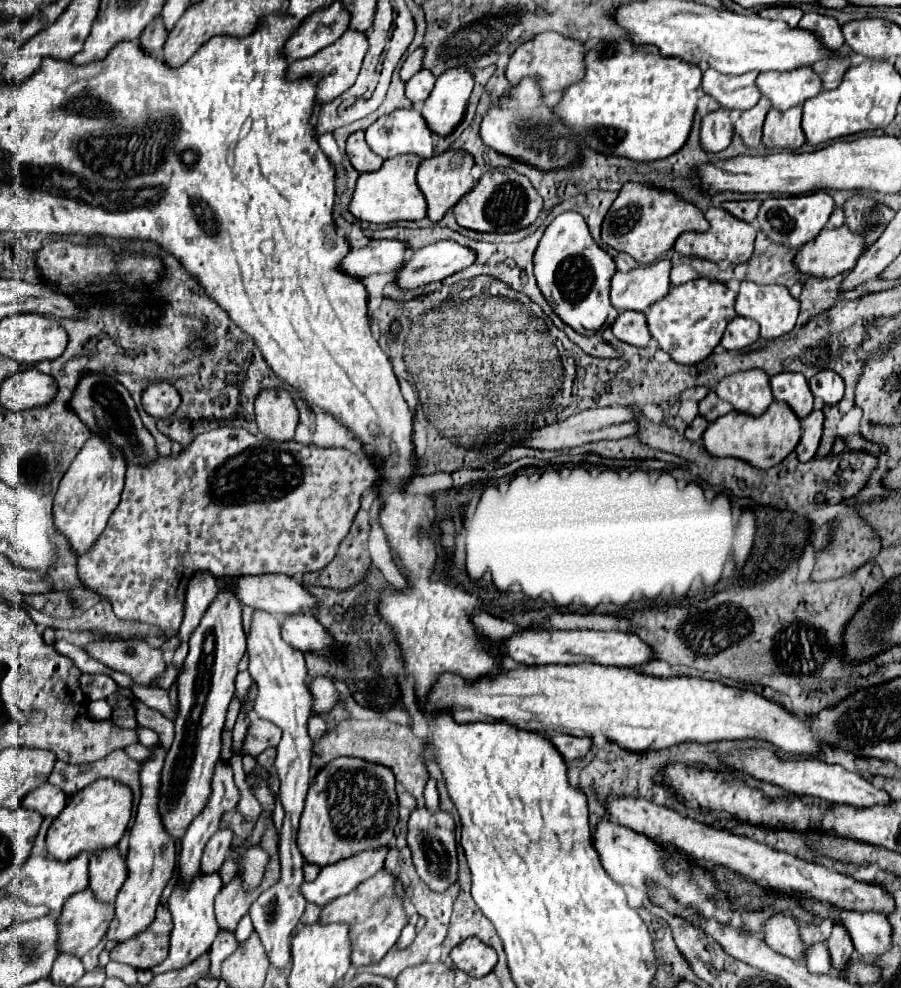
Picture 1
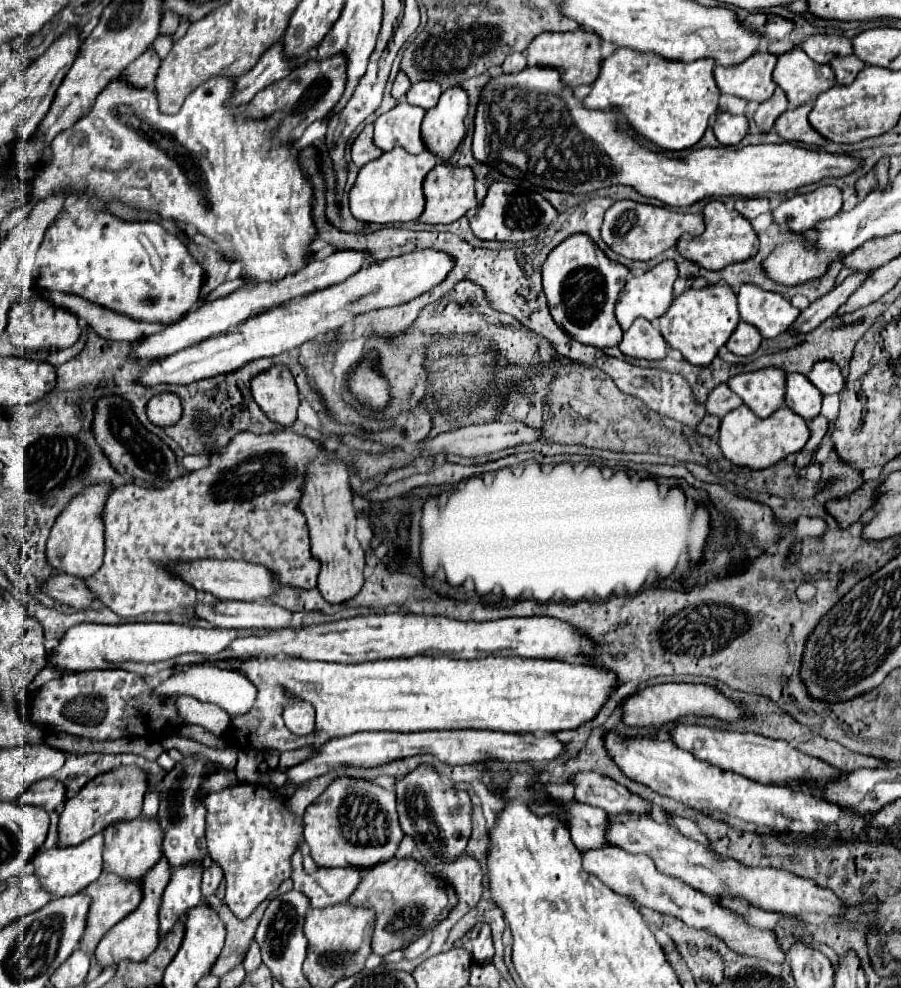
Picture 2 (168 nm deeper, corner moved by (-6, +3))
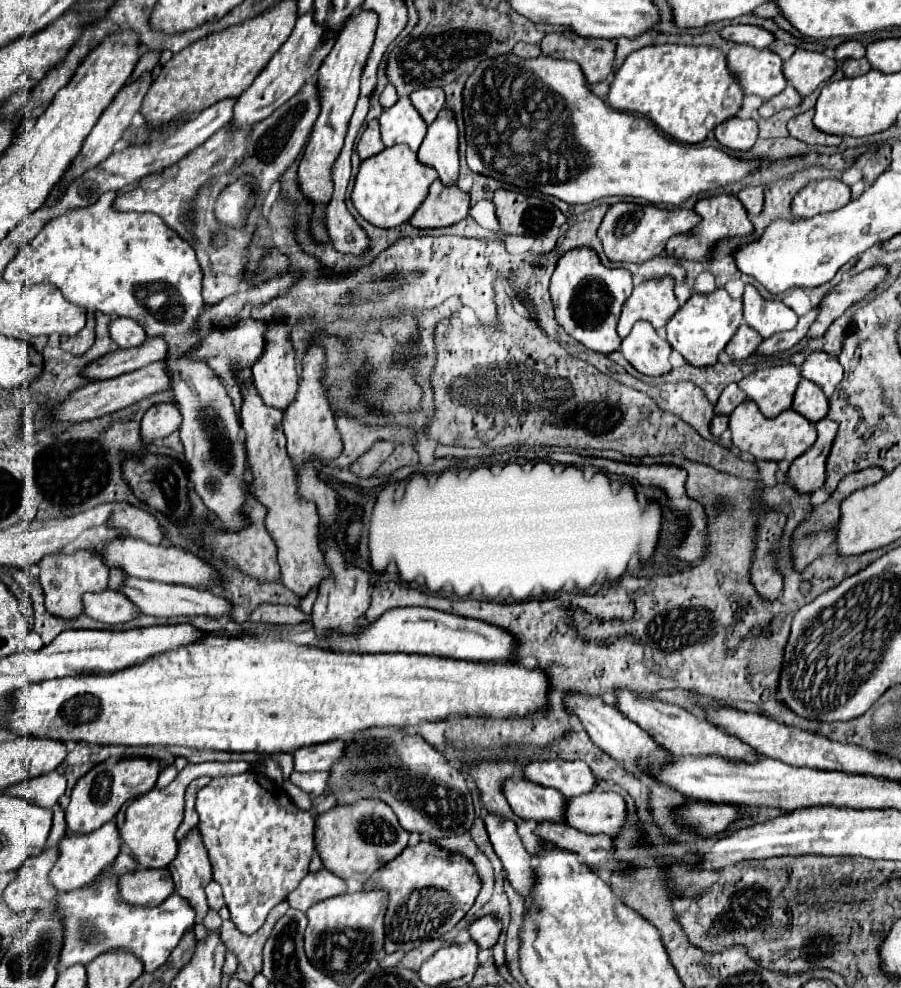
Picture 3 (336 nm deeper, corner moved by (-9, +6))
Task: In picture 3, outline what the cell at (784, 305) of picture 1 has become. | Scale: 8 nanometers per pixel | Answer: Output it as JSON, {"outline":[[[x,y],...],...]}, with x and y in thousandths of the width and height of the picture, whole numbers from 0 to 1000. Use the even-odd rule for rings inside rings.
{"outline":[[[837,289],[826,294],[826,324],[835,330],[846,342],[855,342],[861,336],[879,334],[886,326],[886,320],[866,304],[848,304]]]}

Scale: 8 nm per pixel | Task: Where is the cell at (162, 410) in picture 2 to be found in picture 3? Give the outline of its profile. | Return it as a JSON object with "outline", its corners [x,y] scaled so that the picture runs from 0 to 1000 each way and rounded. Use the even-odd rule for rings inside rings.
{"outline":[[[178,407],[171,409],[158,423],[158,443],[162,447],[175,445],[175,443],[184,443],[186,439],[191,439],[193,435],[198,435],[202,427],[202,421],[195,413],[195,409],[189,407]]]}

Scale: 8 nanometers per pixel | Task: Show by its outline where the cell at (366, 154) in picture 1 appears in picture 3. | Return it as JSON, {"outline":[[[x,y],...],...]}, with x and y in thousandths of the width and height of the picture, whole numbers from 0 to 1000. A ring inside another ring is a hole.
{"outline":[[[420,121],[408,123],[408,128],[406,128],[395,152],[397,152],[400,162],[406,162],[406,160],[411,160],[411,158],[415,158],[415,156],[426,152],[426,146],[424,146],[422,134],[420,134]]]}

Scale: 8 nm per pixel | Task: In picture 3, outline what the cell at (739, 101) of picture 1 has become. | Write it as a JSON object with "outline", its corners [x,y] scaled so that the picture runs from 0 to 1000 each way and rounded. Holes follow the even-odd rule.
{"outline":[[[815,45],[808,55],[808,69],[817,77],[826,95],[839,95],[848,101],[872,89],[868,59],[857,51],[841,51],[830,45]]]}

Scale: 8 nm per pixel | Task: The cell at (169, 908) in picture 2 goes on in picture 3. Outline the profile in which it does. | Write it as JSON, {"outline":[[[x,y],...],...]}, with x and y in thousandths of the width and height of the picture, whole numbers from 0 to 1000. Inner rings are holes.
{"outline":[[[131,887],[113,889],[107,897],[95,897],[95,899],[75,903],[75,905],[67,905],[60,911],[60,913],[67,913],[67,917],[75,917],[75,921],[71,921],[71,929],[75,929],[75,949],[71,951],[71,966],[67,970],[67,980],[75,980],[75,978],[82,978],[82,976],[98,976],[102,970],[107,970],[113,964],[120,964],[122,960],[124,962],[138,960],[138,962],[147,962],[153,970],[158,970],[160,982],[169,984],[184,974],[189,964],[198,957],[204,941],[215,937],[218,921],[198,903],[191,903],[189,909],[184,909],[178,917],[171,917],[171,919],[166,919],[166,917],[144,917],[133,909],[129,891],[131,891]]]}

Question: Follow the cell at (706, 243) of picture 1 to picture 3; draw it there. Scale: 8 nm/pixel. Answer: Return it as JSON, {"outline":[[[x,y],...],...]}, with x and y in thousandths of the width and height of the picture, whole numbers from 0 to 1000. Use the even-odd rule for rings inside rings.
{"outline":[[[797,196],[797,198],[779,200],[779,202],[772,204],[770,213],[779,219],[779,225],[770,233],[744,241],[744,245],[739,247],[739,257],[750,259],[750,261],[759,261],[759,263],[784,265],[799,243],[817,241],[817,239],[832,239],[837,235],[837,229],[835,229],[832,221],[830,221],[830,217],[826,213],[826,209],[819,204],[817,198]]]}

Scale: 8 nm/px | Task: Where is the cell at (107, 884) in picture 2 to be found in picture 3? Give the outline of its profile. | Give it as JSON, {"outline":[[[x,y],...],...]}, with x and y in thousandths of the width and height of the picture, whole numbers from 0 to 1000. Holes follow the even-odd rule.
{"outline":[[[186,879],[178,881],[149,881],[131,889],[135,909],[147,917],[175,917],[191,905],[191,889]]]}

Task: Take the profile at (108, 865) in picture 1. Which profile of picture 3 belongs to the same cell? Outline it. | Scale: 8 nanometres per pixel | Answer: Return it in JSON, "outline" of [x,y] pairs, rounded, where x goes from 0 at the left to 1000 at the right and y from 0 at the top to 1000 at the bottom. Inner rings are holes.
{"outline":[[[224,771],[224,773],[209,773],[184,798],[166,800],[164,804],[142,812],[129,824],[129,836],[138,856],[144,860],[144,866],[151,870],[153,879],[184,879],[198,860],[195,840],[202,832],[204,822],[204,802],[209,794],[220,785],[240,787],[244,783],[271,783],[277,779],[275,771]]]}

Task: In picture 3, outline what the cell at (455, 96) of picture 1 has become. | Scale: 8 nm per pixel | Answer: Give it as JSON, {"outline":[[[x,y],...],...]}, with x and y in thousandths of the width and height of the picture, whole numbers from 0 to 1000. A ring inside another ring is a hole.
{"outline":[[[493,109],[475,128],[475,136],[464,152],[466,164],[484,170],[493,186],[504,186],[508,180],[508,126],[504,113]]]}

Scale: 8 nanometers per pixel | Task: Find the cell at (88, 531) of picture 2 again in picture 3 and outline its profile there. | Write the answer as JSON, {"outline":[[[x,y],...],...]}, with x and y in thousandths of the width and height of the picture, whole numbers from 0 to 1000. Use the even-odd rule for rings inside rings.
{"outline":[[[84,557],[82,561],[51,561],[44,567],[42,575],[42,585],[51,603],[51,615],[55,621],[62,621],[67,626],[82,626],[91,621],[91,601],[118,597],[122,579],[111,561],[102,561],[102,557]]]}

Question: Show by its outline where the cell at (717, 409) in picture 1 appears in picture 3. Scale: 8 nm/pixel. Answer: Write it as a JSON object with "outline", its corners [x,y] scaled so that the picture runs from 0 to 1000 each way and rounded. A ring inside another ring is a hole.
{"outline":[[[810,389],[801,399],[799,399],[799,405],[797,409],[792,411],[792,419],[810,419],[821,407],[828,405],[828,399],[817,391],[817,389]]]}

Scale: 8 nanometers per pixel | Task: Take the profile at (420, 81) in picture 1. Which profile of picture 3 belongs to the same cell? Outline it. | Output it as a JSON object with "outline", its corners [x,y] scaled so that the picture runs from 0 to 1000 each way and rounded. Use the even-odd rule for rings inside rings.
{"outline":[[[466,89],[455,95],[455,101],[459,109],[466,113],[466,117],[473,121],[473,126],[479,126],[486,113],[493,109],[493,91],[491,89]]]}

